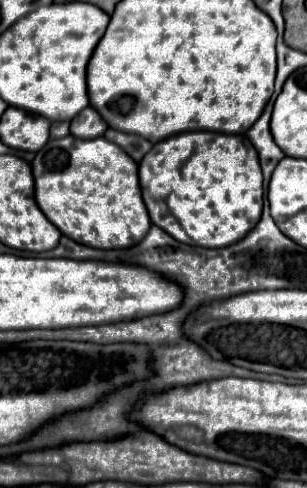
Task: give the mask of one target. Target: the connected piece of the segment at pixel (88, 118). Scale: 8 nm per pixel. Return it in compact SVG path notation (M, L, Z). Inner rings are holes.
M88 106L84 108L72 122L70 122L70 134L76 138L96 138L106 132L108 124L100 118L100 114Z

